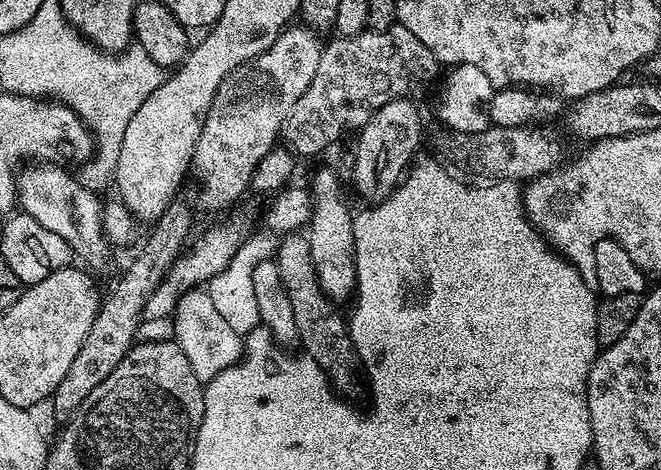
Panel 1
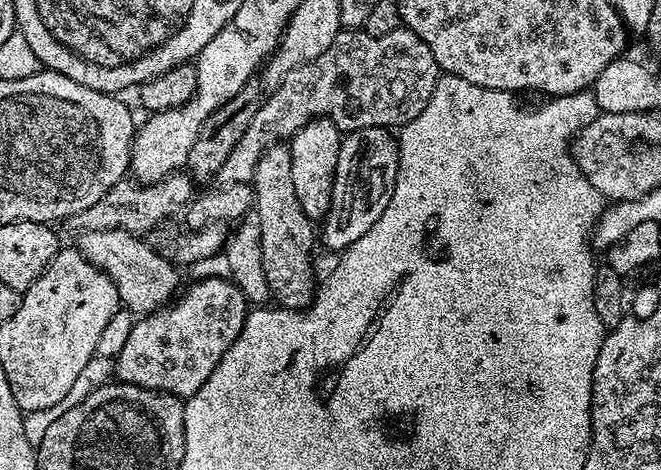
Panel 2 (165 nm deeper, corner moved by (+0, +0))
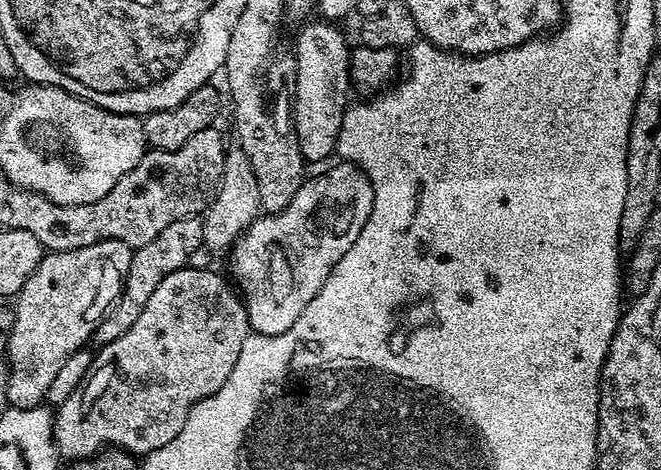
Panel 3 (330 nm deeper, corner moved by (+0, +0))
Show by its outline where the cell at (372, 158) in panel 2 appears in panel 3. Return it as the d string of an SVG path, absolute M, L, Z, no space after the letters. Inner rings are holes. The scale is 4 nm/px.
M347 162L337 163L332 176L340 180L336 188L340 192L364 191L364 196L332 196L332 184L324 176L316 176L305 183L302 194L295 196L290 206L283 208L281 212L261 214L253 220L252 224L243 234L236 239L236 243L230 249L232 256L232 276L235 287L242 297L248 311L248 327L258 336L277 336L294 322L314 302L318 290L326 286L326 278L338 266L338 258L358 242L358 234L362 234L362 226L366 226L366 218L370 218L370 210L374 206L374 190L368 177L354 164Z

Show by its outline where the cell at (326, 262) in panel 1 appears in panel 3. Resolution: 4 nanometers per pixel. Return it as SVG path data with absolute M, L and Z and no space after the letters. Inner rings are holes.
M323 18L313 19L299 29L296 36L296 100L291 101L292 124L296 128L298 146L302 150L305 161L324 160L336 151L338 134L342 130L344 111L350 106L348 88L350 89L349 55L350 45L344 41L344 36L339 32L335 23Z

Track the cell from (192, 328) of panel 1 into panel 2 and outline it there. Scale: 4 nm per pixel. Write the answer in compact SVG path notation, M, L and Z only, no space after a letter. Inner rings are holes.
M108 228L106 231L86 230L84 253L88 261L98 265L115 282L121 303L136 311L147 314L167 305L179 289L177 267L135 233L122 231L120 228Z

